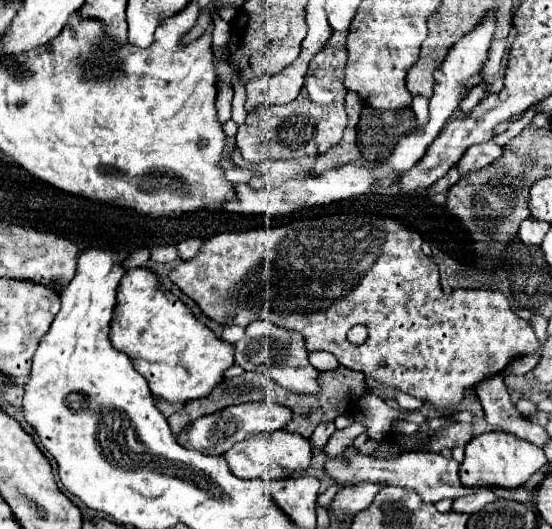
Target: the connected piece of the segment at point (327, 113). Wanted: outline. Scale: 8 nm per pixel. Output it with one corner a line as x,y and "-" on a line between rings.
334,31
330,41
320,49
308,67
308,75
304,77
304,87
300,89
300,95
288,103
288,105
262,105
256,111
248,113
246,121
238,127
236,133
236,145
242,153
242,157
250,163
264,163
264,161
284,161
284,159
296,159
304,155
322,155
332,145
340,143
342,131
348,123
346,111
344,111
344,97
346,87
342,83
344,79
344,65
346,65
346,31

